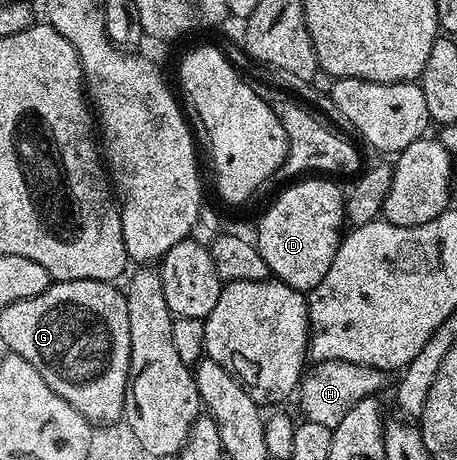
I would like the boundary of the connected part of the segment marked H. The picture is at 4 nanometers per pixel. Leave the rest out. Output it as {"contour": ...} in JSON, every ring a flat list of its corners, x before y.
{"contour":[[349,361,314,363,302,377,297,394,304,412,302,415,310,422,333,429,359,400,378,395,378,391,386,386,389,378,388,371,351,364]]}

